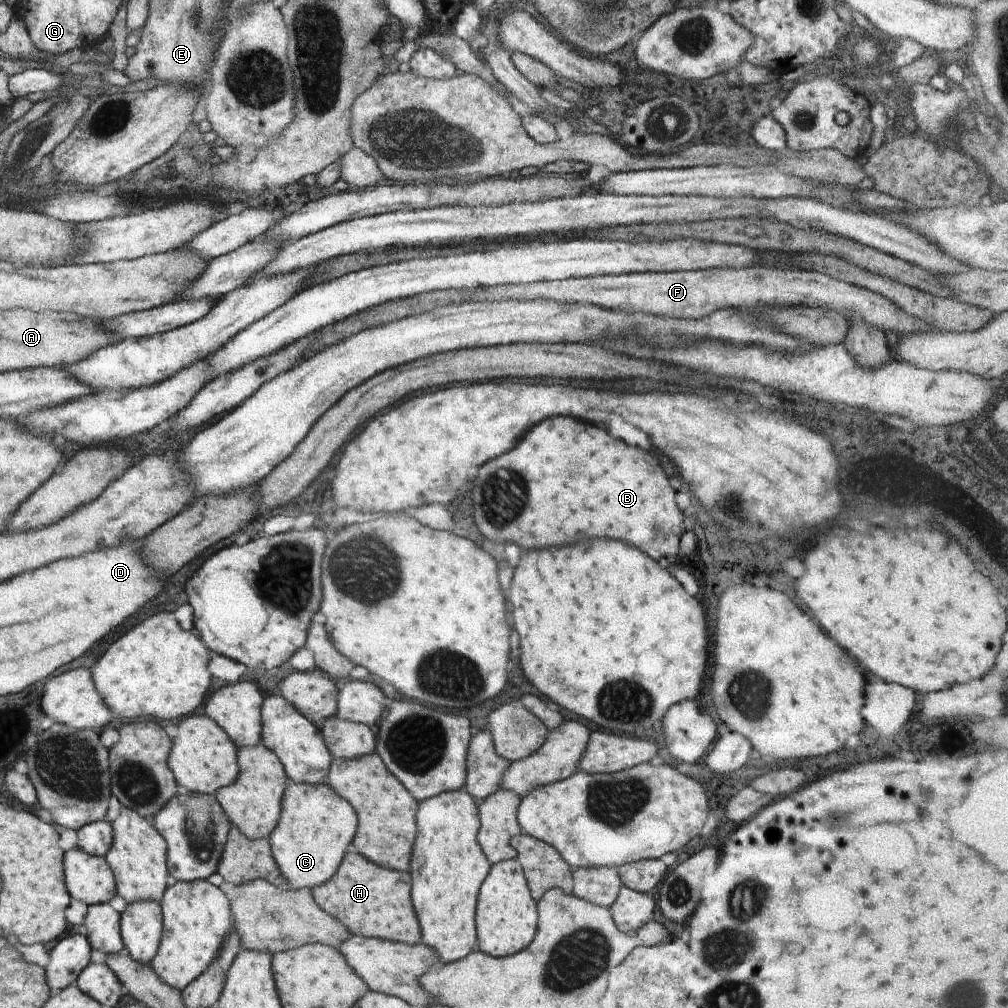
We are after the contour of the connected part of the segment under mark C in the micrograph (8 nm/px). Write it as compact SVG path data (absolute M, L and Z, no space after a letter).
M288 779L284 796L282 796L280 820L268 838L276 866L282 872L282 876L288 880L289 888L298 890L298 888L314 888L314 886L330 880L334 876L334 872L338 870L346 852L351 849L350 844L356 832L355 808L352 808L352 805L346 802L342 796L338 796L328 784L322 782L316 786L310 786L310 784L294 784Z

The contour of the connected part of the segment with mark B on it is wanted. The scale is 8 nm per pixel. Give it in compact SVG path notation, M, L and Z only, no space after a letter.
M550 418L534 426L524 440L510 452L478 468L472 488L472 508L478 530L484 538L504 544L514 542L520 548L548 548L576 544L592 538L614 538L636 546L654 560L674 558L678 542L686 531L681 509L674 502L674 490L666 474L648 452L630 448L622 440L614 440L606 430L572 418Z

